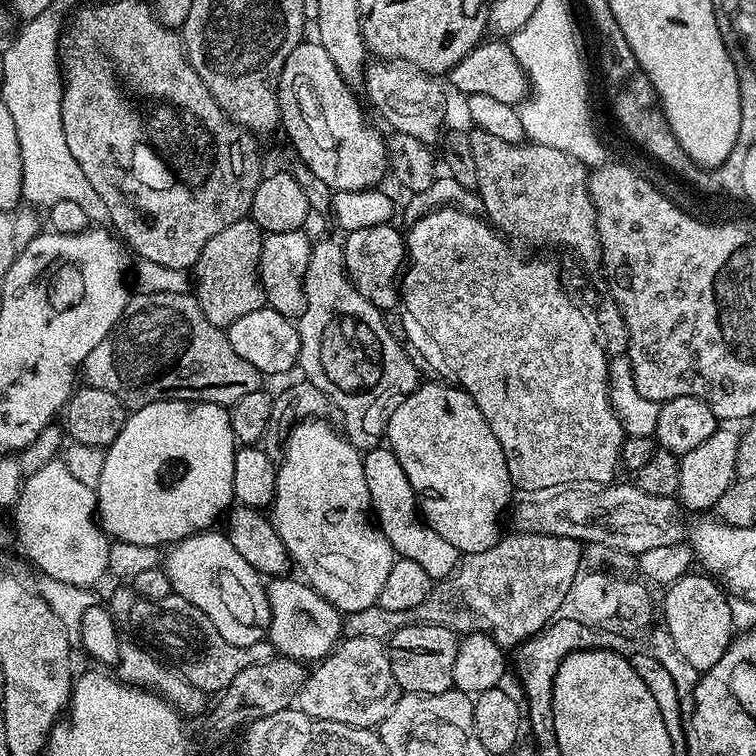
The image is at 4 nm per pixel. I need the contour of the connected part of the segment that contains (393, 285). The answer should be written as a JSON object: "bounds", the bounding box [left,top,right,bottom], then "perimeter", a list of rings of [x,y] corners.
{"bounds":[343,222,406,310],"perimeter":[[[389,222],[382,226],[366,226],[366,230],[354,230],[343,237],[344,269],[355,288],[381,310],[397,307],[398,281],[406,264],[406,236]]]}

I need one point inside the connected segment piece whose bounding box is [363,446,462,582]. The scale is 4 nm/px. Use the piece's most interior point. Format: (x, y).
(393, 505)

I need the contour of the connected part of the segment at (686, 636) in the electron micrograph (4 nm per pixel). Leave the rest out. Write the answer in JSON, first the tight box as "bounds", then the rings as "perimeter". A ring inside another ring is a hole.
{"bounds":[663,574,734,674],"perimeter":[[[689,574],[667,585],[663,598],[664,621],[674,646],[678,646],[678,654],[703,674],[726,654],[734,639],[734,625],[725,589],[715,579],[699,575]]]}

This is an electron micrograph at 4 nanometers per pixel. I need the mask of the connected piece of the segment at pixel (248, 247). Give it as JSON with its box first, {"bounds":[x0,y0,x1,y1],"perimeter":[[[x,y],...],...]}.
{"bounds":[194,218,265,330],"perimeter":[[[245,218],[218,230],[196,260],[196,289],[194,295],[202,314],[214,322],[214,326],[227,330],[238,318],[265,307],[264,287],[260,281],[260,255],[265,233],[250,218]]]}

